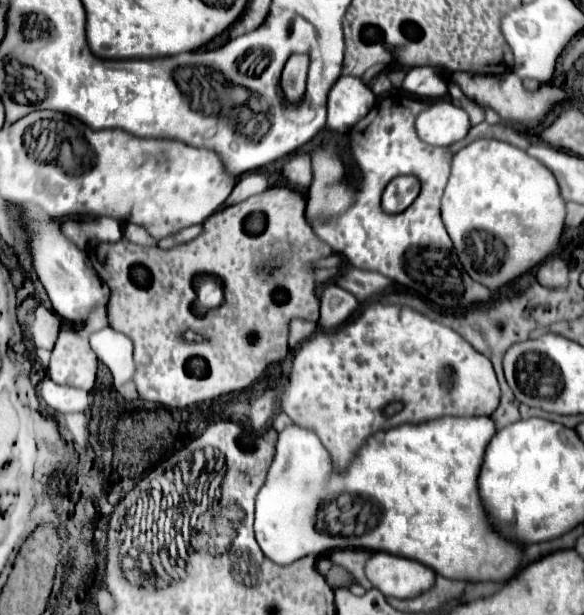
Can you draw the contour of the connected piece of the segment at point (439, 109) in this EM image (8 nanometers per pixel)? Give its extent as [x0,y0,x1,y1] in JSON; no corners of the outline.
[415,99,471,147]

